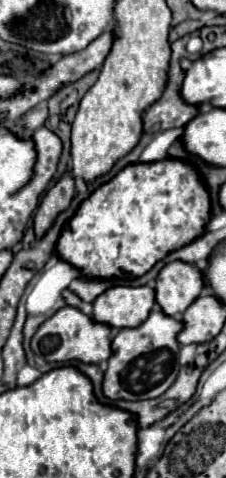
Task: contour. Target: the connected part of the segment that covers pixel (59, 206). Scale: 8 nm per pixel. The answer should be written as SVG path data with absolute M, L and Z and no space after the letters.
M65 172L65 176L53 188L47 190L45 198L41 200L41 204L35 212L37 238L41 238L41 234L45 234L45 230L53 224L57 214L63 212L71 204L73 192L75 192L75 178L71 176L71 172Z

